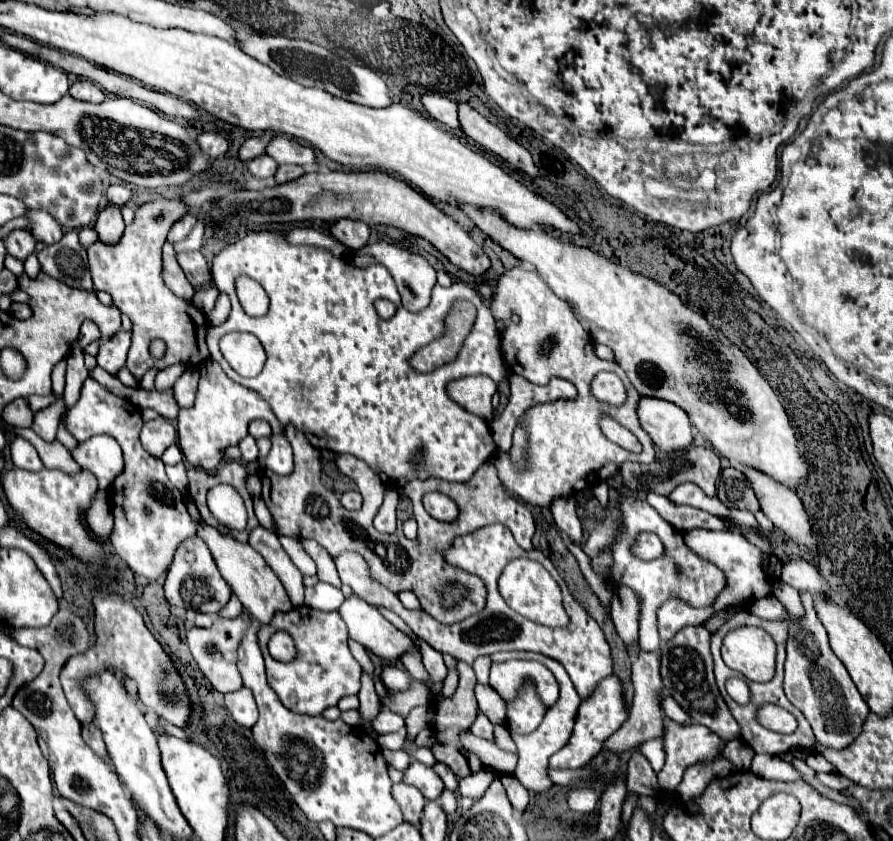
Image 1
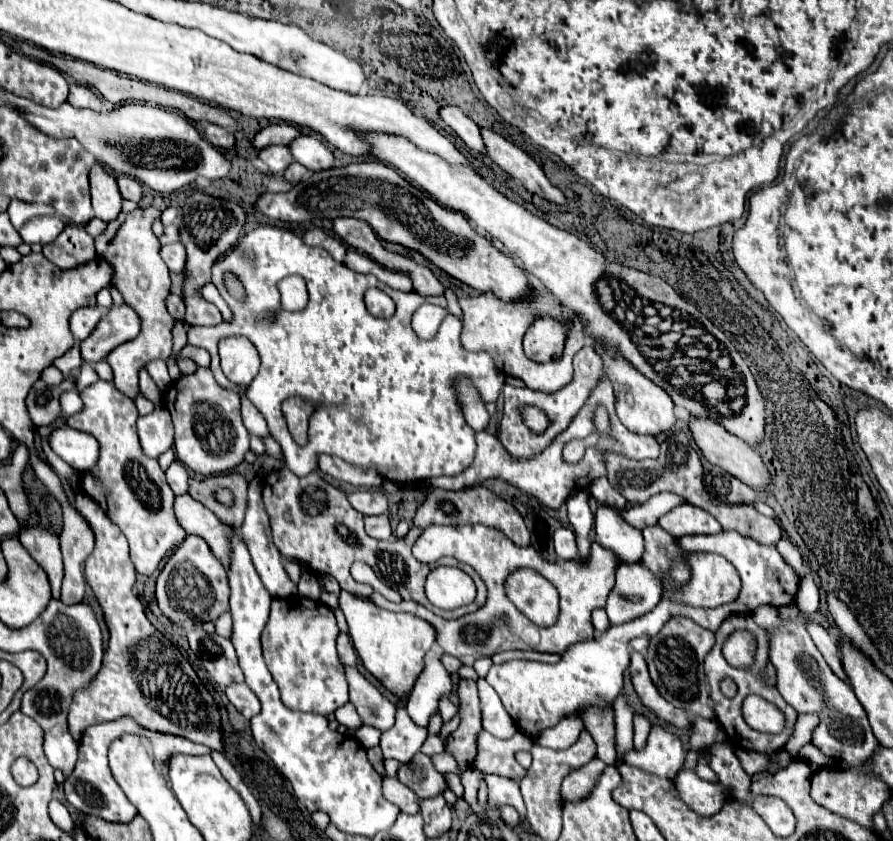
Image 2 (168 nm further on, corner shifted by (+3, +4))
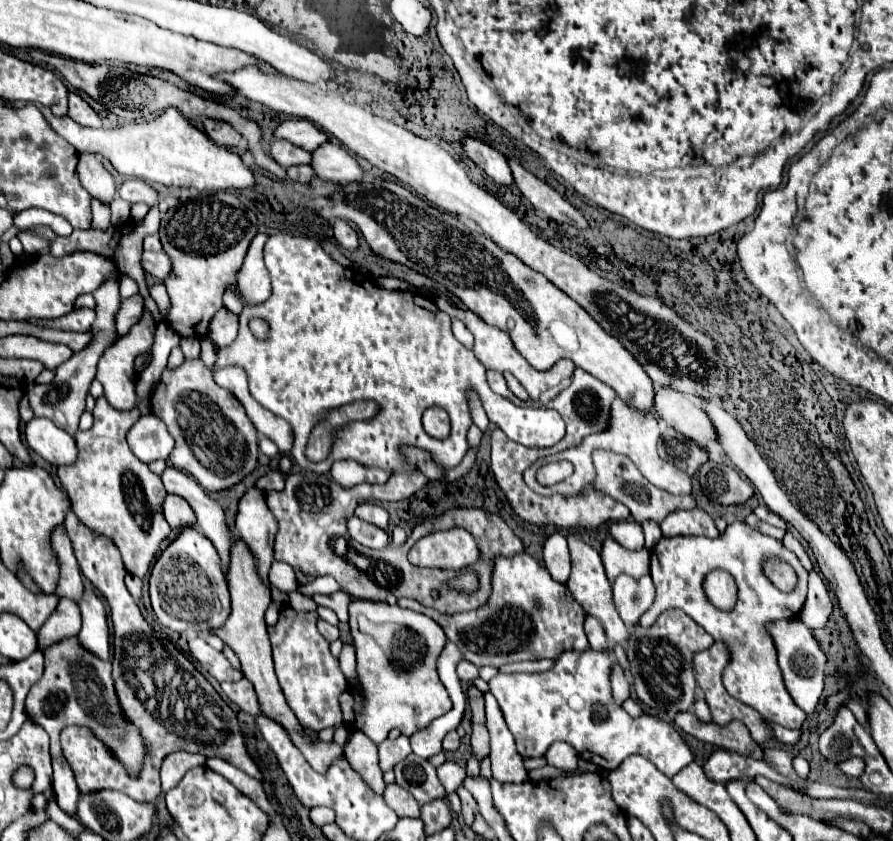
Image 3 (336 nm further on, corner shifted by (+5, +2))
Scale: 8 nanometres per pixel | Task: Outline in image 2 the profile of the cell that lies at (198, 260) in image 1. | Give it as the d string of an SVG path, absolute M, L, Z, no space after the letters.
M172 243L172 245L166 245L160 249L160 255L162 259L166 261L168 269L172 273L182 273L184 271L184 265L186 265L186 249L182 243Z

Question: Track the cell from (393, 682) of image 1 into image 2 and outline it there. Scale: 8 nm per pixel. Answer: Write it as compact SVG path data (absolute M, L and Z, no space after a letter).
M436 645L426 653L424 669L418 675L406 701L406 711L410 713L414 723L422 727L428 727L430 715L438 709L438 699L442 695L448 695L452 689L450 673L442 667L440 655L442 649L438 649Z

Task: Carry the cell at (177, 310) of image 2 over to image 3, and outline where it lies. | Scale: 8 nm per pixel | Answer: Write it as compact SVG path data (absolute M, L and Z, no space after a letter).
M157 283L151 286L148 286L150 296L154 299L158 305L160 312L164 317L166 317L168 309L170 307L170 299L168 297L166 288L164 284Z

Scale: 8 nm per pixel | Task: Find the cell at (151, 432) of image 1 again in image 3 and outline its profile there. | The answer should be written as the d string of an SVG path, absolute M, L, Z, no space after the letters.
M152 413L142 415L138 423L132 425L132 429L126 435L126 441L130 445L130 451L144 463L168 459L174 447L174 439L166 431L164 423Z

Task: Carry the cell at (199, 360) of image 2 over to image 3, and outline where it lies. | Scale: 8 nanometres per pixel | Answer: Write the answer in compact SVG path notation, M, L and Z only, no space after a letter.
M205 339L201 341L200 359L206 363L206 367L212 369L216 363L216 345L212 339Z

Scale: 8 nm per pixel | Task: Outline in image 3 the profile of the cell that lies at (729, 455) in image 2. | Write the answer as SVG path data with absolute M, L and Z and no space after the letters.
M656 387L654 391L654 411L658 417L696 441L702 449L708 449L706 445L708 441L716 439L716 431L712 429L712 421L702 411L702 407L672 387Z

